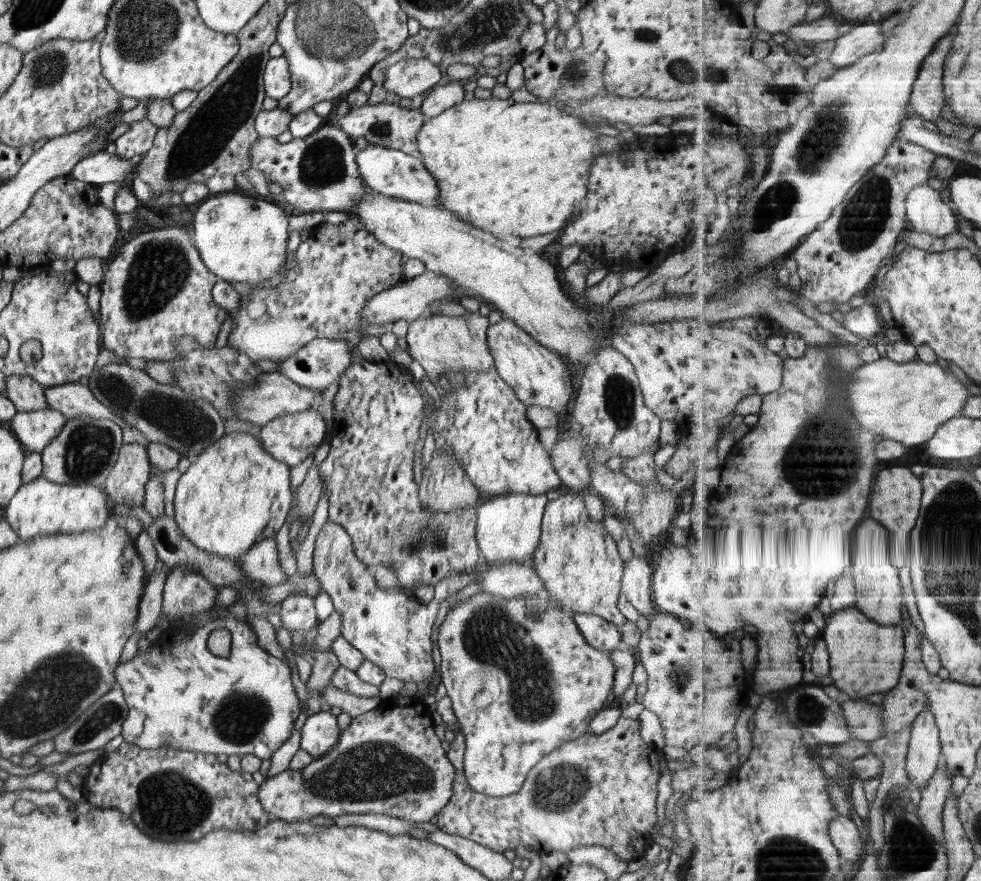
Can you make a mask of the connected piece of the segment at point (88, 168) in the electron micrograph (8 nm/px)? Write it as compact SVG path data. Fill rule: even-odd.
M99 150L80 160L71 170L70 175L95 187L106 182L122 182L126 177L133 178L135 168L136 166L130 163L130 159Z

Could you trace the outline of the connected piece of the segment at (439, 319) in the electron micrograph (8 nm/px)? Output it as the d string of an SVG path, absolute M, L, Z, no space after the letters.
M479 313L464 316L423 315L409 322L407 333L408 354L419 362L431 382L440 386L445 382L448 370L458 372L485 371L494 367L493 357L487 346L489 318Z

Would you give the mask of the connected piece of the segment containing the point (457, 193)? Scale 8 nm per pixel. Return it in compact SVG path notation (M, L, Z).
M536 96L537 102L515 102L512 97L498 99L474 99L463 100L460 104L455 104L444 110L438 116L425 121L422 128L417 131L418 151L424 156L425 167L430 174L438 181L439 186L439 204L449 211L452 211L456 218L470 223L479 229L490 232L495 237L500 238L506 234L530 238L530 236L540 236L540 234L550 234L554 230L565 228L565 225L573 220L574 210L578 212L578 206L585 202L587 195L587 184L589 179L589 170L593 166L594 159L599 154L598 139L601 136L597 130L590 129L586 123L583 123L578 117L564 110L565 104L554 98L542 98Z

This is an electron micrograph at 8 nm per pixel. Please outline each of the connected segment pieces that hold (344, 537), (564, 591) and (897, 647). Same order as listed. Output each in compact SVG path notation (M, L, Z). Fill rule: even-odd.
M326 522L320 529L316 537L313 558L313 572L321 590L330 595L335 610L339 612L339 615L342 615L341 635L354 648L357 648L366 660L379 666L388 678L397 678L405 682L416 681L419 683L426 678L432 678L438 672L432 660L434 644L430 639L431 628L440 608L438 596L426 604L421 603L418 599L410 600L406 594L402 593L402 589L382 590L379 588L376 585L372 568L363 565L358 560L350 535L336 523Z
M573 492L560 495L556 500L546 503L541 526L541 541L529 559L536 569L536 574L545 583L546 597L550 604L572 608L574 613L601 616L619 627L627 618L616 607L622 576L624 575L624 561L618 553L616 536L612 536L600 521L592 521L584 507L584 493Z
M848 607L832 616L826 628L826 640L832 650L832 676L836 684L852 694L853 700L877 692L888 693L896 688L905 675L906 630L900 626L884 626L857 607ZM864 694L864 696L862 696Z

